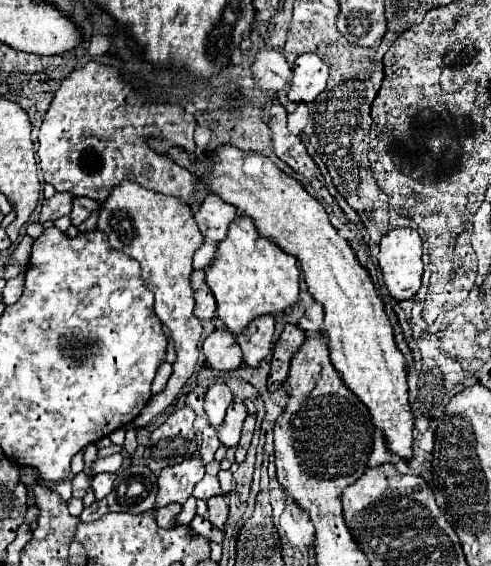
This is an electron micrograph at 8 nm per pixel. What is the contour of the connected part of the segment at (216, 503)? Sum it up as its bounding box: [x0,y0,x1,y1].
[208,496,230,530]

